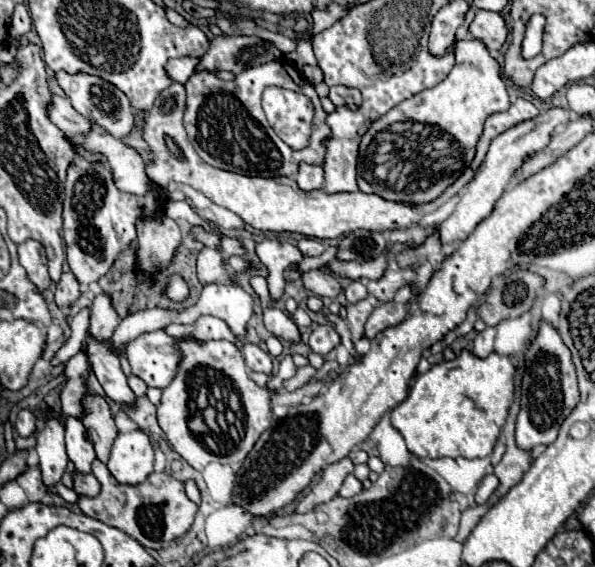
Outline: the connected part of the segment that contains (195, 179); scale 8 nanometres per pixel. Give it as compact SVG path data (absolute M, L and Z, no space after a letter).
M173 83L165 91L161 91L161 95L155 99L155 105L147 113L147 119L143 123L143 139L147 141L153 153L153 159L145 163L147 177L157 181L161 187L167 187L171 181L191 185L193 189L209 197L213 203L231 209L247 225L259 231L289 231L317 239L335 239L355 229L367 229L367 231L405 229L413 223L419 223L423 215L439 209L445 201L457 195L463 185L467 185L463 181L455 181L435 201L409 205L409 203L387 201L375 193L363 193L363 191L333 193L333 195L323 193L323 189L303 191L289 177L265 179L265 177L245 177L239 173L221 171L217 167L203 163L203 159L193 151L193 145L187 141L187 133L183 127L183 111L185 111L185 89L181 83Z

